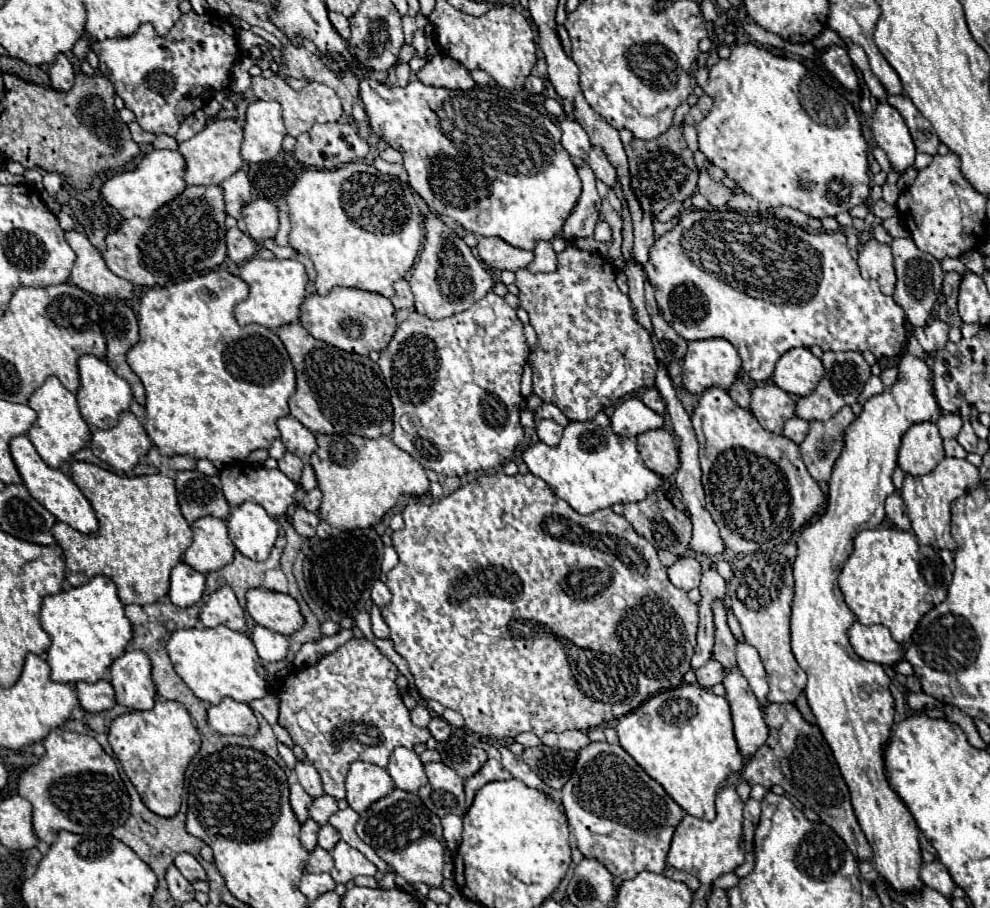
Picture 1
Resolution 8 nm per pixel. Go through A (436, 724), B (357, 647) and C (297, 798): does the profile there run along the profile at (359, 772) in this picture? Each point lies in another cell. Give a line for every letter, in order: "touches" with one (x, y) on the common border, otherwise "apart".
A: apart
B: touches (351, 764)
C: apart

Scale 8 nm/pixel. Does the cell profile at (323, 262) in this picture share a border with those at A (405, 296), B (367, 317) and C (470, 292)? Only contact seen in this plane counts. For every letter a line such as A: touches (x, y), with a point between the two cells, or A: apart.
A: touches (393, 288)
B: touches (353, 288)
C: touches (420, 248)

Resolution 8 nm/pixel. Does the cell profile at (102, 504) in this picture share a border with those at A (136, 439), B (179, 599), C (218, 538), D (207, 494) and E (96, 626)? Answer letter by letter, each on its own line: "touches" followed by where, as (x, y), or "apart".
A: touches (118, 472)
B: touches (169, 578)
C: touches (190, 543)
D: touches (178, 501)
E: touches (104, 576)

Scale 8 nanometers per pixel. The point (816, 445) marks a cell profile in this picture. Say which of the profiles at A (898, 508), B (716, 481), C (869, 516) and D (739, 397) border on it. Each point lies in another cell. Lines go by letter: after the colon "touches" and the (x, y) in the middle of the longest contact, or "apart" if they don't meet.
A: apart
B: touches (805, 466)
C: touches (841, 448)
D: apart

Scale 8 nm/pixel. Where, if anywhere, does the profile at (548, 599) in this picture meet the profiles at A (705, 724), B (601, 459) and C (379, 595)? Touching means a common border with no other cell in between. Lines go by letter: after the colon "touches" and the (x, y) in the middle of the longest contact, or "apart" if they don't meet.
A: touches (646, 699)
B: touches (565, 500)
C: touches (390, 594)

